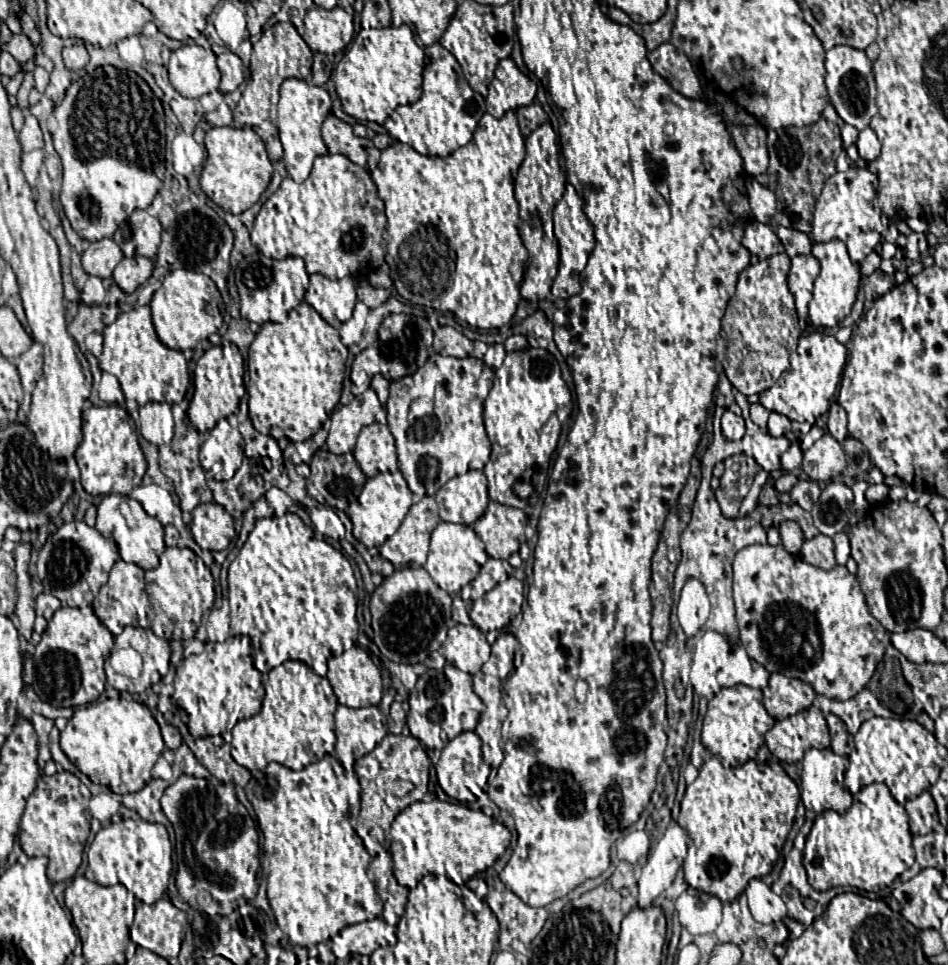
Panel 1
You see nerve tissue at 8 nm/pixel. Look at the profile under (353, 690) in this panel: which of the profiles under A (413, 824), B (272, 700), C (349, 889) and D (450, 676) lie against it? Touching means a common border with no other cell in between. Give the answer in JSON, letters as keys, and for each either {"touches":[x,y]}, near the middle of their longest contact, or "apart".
{"A":"apart","B":{"touches":[332,690]},"C":"apart","D":"apart"}

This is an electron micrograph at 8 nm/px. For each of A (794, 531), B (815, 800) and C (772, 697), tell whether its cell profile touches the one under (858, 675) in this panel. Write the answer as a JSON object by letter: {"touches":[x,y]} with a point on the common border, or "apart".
{"A":{"touches":[786,549]},"B":"apart","C":{"touches":[797,679]}}

